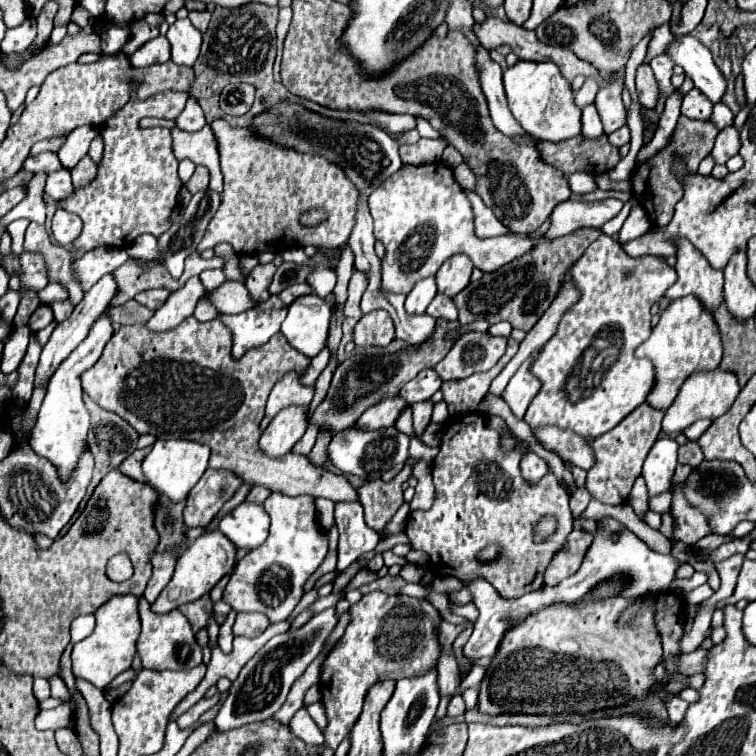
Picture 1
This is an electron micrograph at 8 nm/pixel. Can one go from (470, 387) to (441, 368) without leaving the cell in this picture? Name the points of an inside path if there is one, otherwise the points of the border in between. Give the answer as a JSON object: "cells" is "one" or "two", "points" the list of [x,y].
{"cells":"two","points":[[443,382],[446,382],[447,380],[463,380],[474,373],[489,371],[503,357],[503,354],[505,353],[507,347],[507,338]]}

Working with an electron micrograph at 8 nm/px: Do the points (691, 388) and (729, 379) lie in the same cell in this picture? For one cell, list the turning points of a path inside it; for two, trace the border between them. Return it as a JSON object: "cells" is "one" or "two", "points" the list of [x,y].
{"cells":"one","points":[[709,386],[719,379]]}

